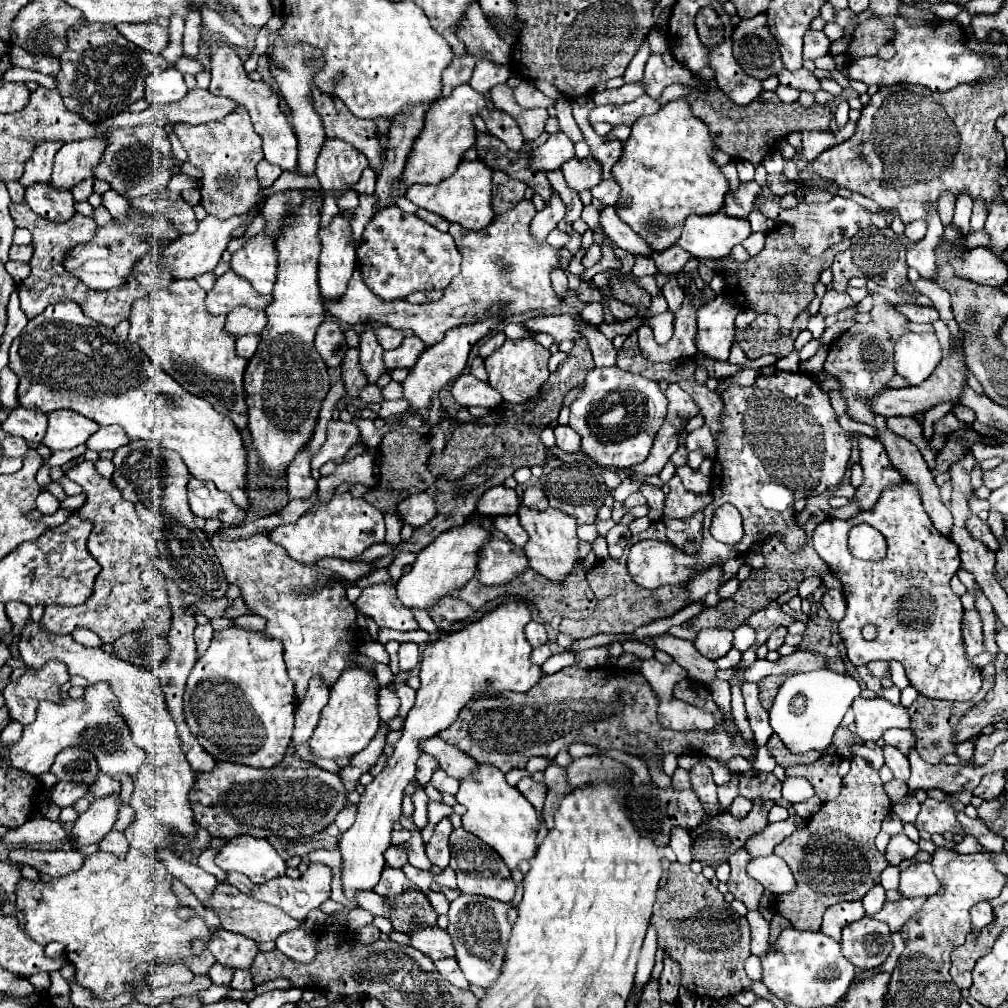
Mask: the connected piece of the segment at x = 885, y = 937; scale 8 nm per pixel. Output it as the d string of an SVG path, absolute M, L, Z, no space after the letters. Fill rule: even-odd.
M864 916L842 930L842 952L860 970L882 966L892 952L888 924Z

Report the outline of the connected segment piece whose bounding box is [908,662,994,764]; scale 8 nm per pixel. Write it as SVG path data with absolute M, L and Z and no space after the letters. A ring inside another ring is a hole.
M992 662L982 668L982 678L984 678L984 684L982 684L982 688L980 688L980 692L976 694L974 700L948 702L948 700L932 700L932 698L926 698L926 696L918 696L912 702L912 706L908 708L908 714L910 714L910 720L912 720L912 732L916 736L916 750L922 756L922 760L926 760L930 764L940 764L946 754L954 754L956 752L956 744L958 744L956 726L964 718L964 714L976 702L980 702L988 694L988 690L994 686L994 664Z

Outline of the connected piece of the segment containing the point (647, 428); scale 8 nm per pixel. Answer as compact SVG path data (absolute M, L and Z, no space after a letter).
M616 366L612 368L594 368L588 372L584 380L584 390L578 394L578 398L570 404L570 426L582 436L582 450L592 456L602 466L614 466L614 468L630 468L640 462L644 462L650 454L654 436L664 422L666 416L666 396L660 392L658 382L646 380L644 376L624 372Z

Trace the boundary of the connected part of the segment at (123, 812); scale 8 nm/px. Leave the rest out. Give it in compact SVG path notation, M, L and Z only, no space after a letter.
M124 804L120 808L120 816L118 816L116 824L114 824L114 830L124 830L130 822L132 822L132 808L128 804Z

